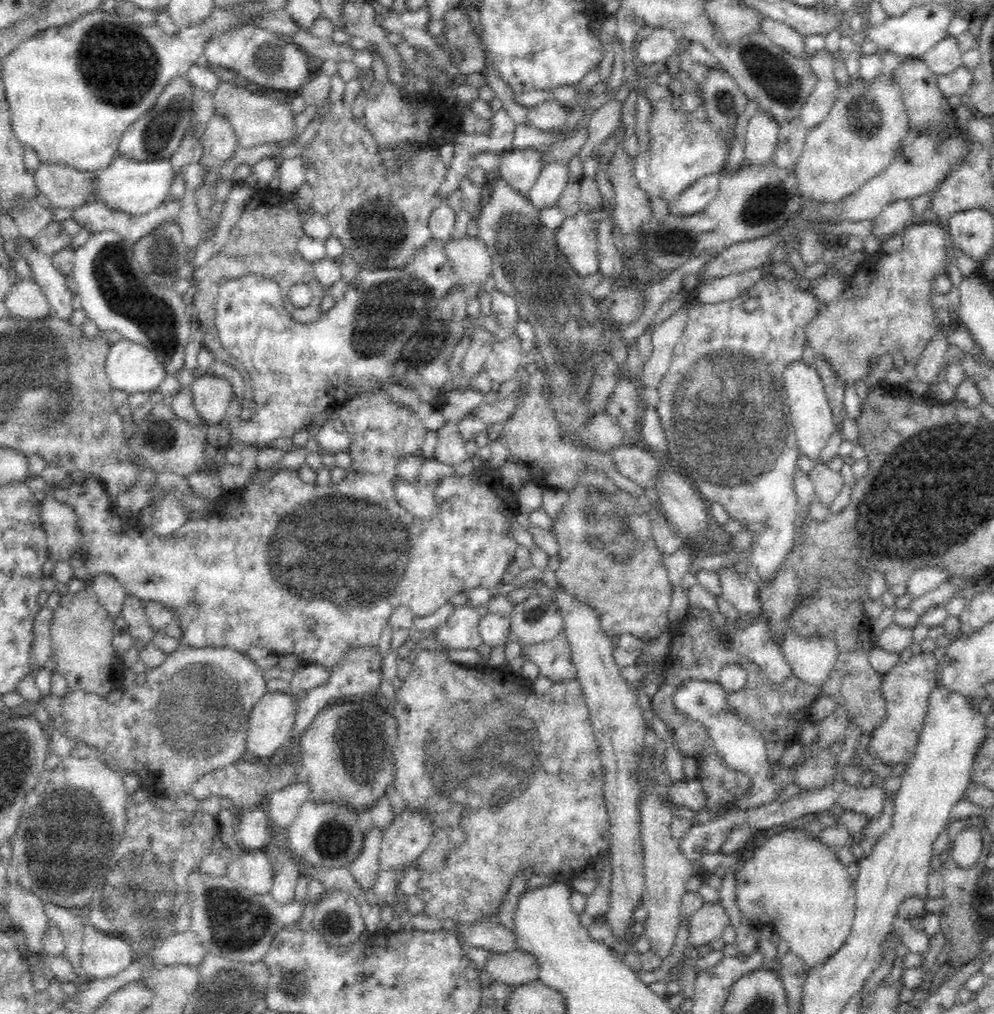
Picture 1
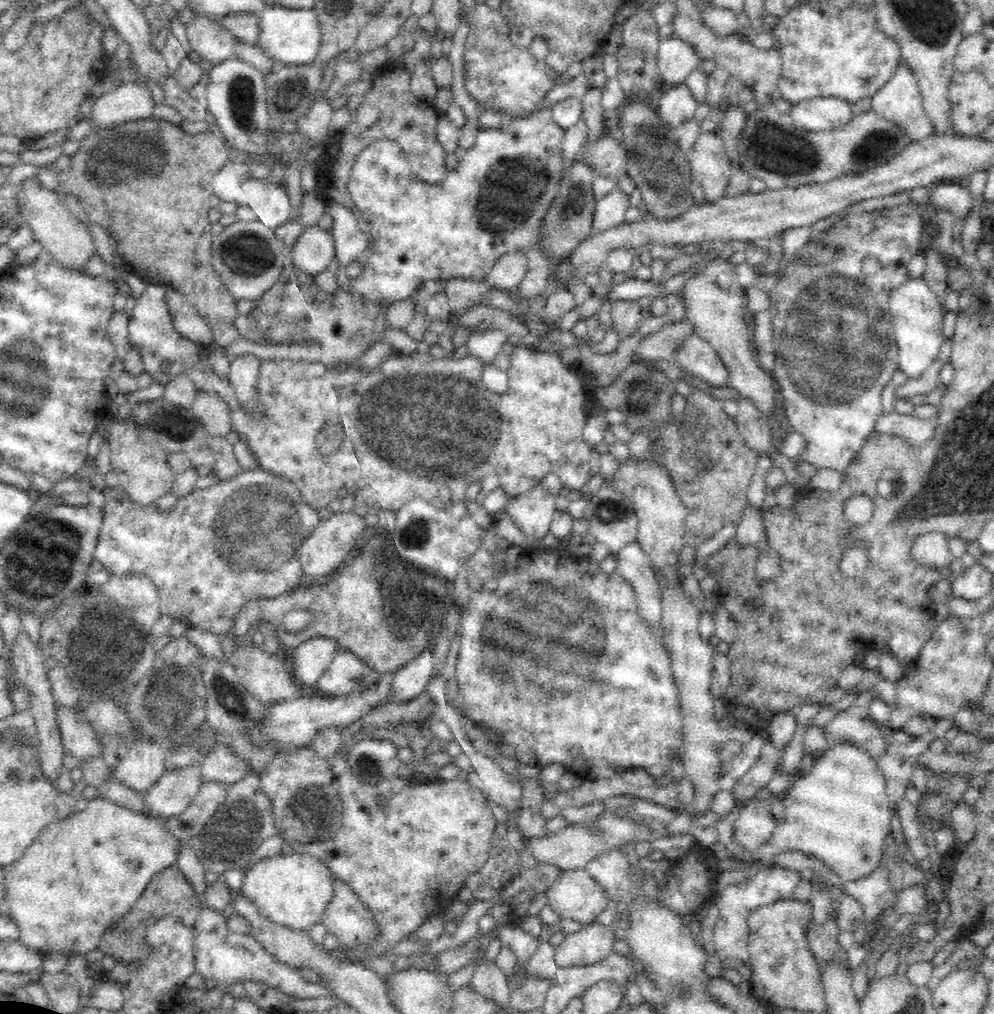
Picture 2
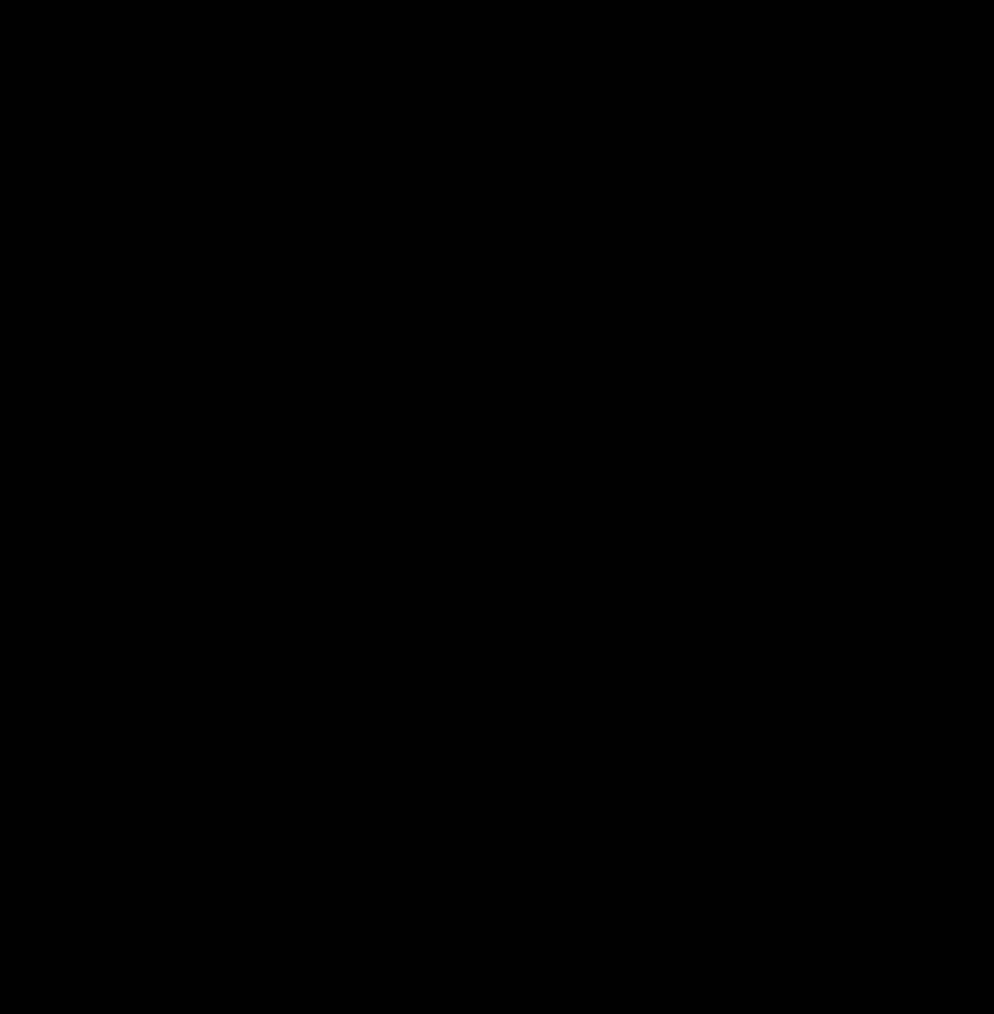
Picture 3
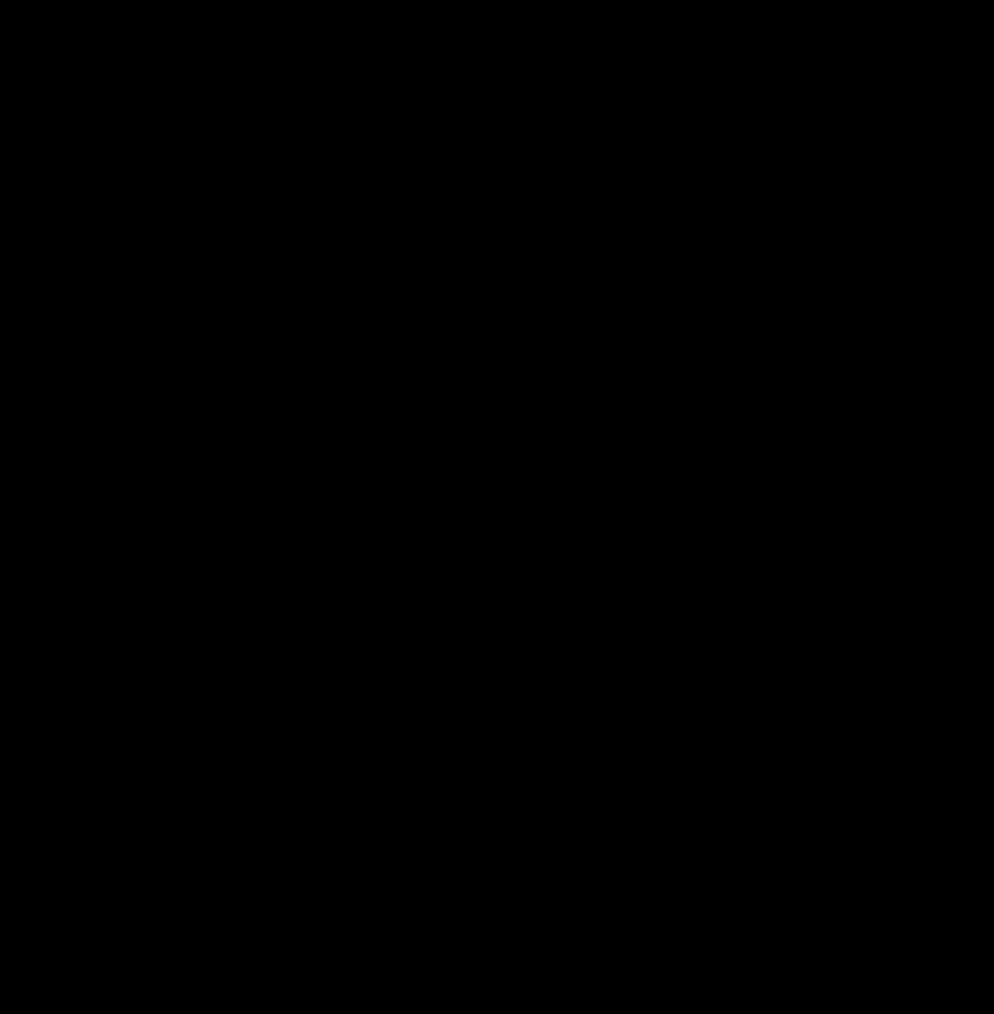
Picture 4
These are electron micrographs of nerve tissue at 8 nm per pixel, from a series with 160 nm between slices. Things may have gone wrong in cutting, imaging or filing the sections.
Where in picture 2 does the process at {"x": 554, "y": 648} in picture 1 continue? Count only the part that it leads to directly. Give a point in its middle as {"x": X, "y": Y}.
{"x": 630, "y": 563}

